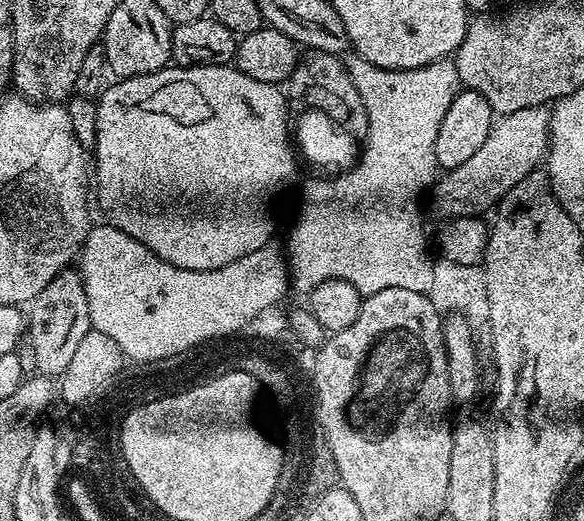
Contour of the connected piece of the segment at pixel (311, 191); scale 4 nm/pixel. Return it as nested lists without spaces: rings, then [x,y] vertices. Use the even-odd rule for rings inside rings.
[[[348,53],[343,56],[344,67],[350,73],[362,101],[366,105],[368,114],[368,139],[364,143],[364,152],[360,158],[360,164],[349,171],[331,177],[316,177],[311,180],[312,184],[304,191],[304,208],[300,211],[300,216],[296,219],[296,224],[292,227],[292,232],[288,235],[288,247],[286,246],[286,258],[290,264],[290,283],[293,288],[311,293],[322,281],[327,279],[341,279],[350,281],[360,290],[361,296],[367,297],[378,293],[382,289],[414,289],[424,292],[424,258],[430,253],[422,253],[426,246],[426,240],[420,236],[420,227],[416,224],[416,198],[424,191],[424,186],[431,184],[437,170],[436,154],[434,145],[438,141],[438,129],[442,125],[442,117],[446,117],[446,109],[454,101],[454,97],[461,90],[462,84],[458,77],[458,69],[451,58],[438,59],[434,63],[427,63],[424,67],[415,67],[405,71],[392,71],[389,67],[379,67],[370,61],[366,61],[358,54]]]

